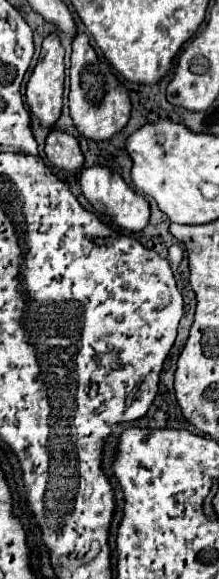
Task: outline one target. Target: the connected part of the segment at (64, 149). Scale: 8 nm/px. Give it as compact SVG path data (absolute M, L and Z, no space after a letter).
M53 129L47 135L45 155L55 167L61 167L65 171L77 171L83 167L83 161L85 161L77 137L61 129Z

